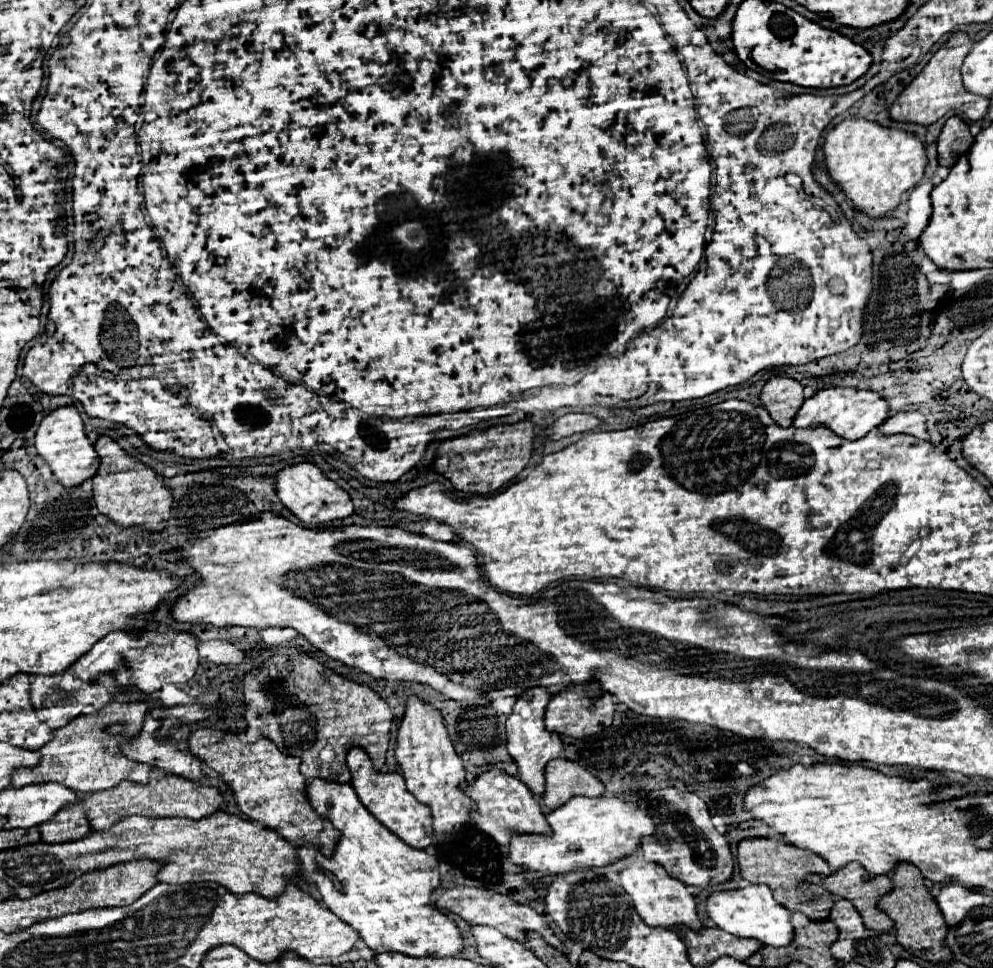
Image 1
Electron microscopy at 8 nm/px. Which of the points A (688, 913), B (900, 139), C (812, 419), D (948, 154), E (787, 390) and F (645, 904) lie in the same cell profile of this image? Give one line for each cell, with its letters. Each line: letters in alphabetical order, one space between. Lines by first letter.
A F
B
C
D
E

